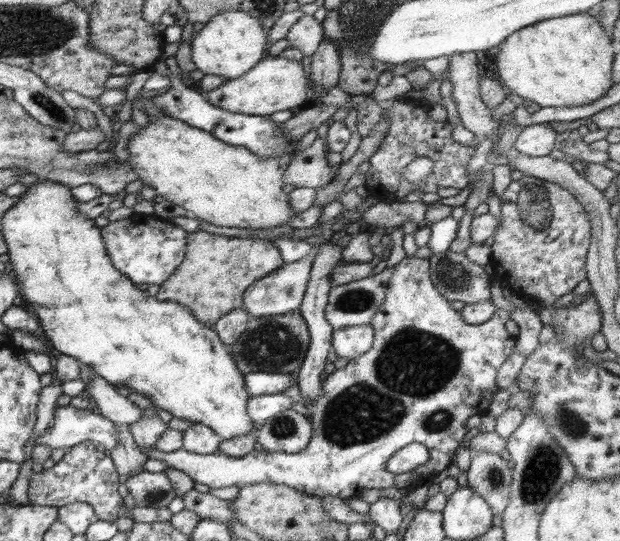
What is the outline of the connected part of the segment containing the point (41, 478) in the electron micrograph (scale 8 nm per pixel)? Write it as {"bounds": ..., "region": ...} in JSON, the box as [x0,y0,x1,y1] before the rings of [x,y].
{"bounds":[28,441,122,522],"region":[[[86,441],[70,447],[52,468],[31,474],[28,500],[38,506],[58,508],[74,502],[85,502],[92,505],[98,519],[112,522],[118,519],[118,512],[122,508],[118,484],[118,469],[113,458],[105,452],[98,452],[94,444]]]}

